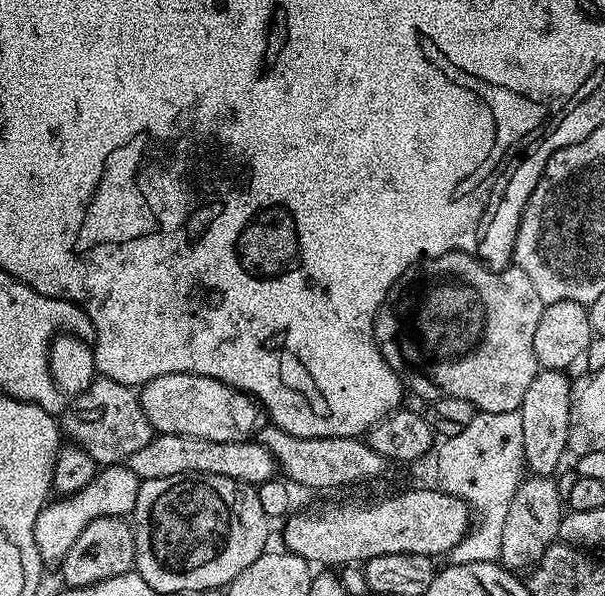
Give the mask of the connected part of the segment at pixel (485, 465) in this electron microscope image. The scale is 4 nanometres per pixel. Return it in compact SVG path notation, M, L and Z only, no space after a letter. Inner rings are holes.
M518 411L478 412L473 421L457 433L457 437L443 439L438 444L434 459L435 471L439 474L438 490L465 500L475 522L466 537L449 553L450 562L461 565L477 561L496 562L501 553L501 529L505 529L509 505L525 478L523 434Z

